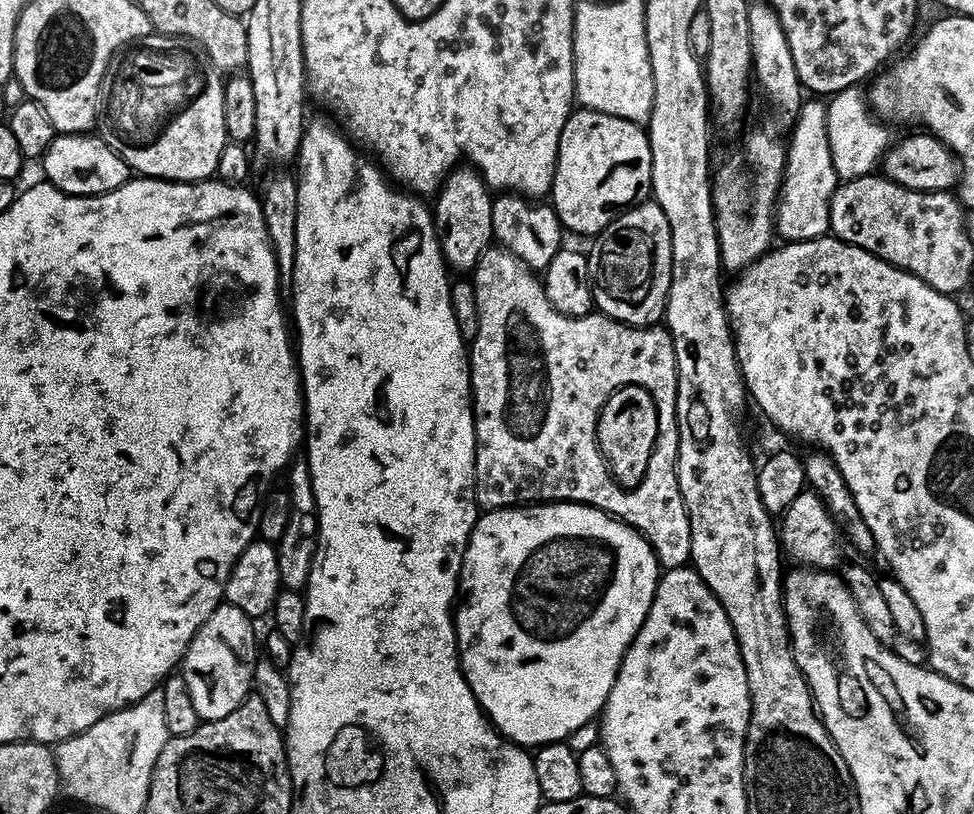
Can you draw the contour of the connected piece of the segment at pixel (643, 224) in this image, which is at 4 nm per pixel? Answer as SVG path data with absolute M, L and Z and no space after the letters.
M655 202L633 204L595 237L596 253L588 265L592 275L592 302L597 313L620 324L646 328L661 323L672 285L670 222Z

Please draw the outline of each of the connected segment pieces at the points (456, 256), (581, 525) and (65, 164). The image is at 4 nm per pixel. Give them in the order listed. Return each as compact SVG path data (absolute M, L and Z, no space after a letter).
M457 166L448 173L440 191L435 193L434 219L436 222L436 237L444 255L444 262L449 269L460 274L468 274L476 267L476 263L492 239L492 202L494 196L484 177L471 166Z
M537 502L527 506L493 508L477 519L468 545L464 547L464 561L460 563L458 603L454 608L456 647L460 653L460 670L463 672L474 698L504 737L521 746L554 744L569 739L572 732L588 721L595 721L608 700L616 681L620 663L632 640L638 634L646 614L656 596L656 583L662 575L662 565L646 537L623 520L589 504L567 502Z
M60 134L42 158L43 179L68 196L97 196L106 194L130 179L126 161L96 134Z

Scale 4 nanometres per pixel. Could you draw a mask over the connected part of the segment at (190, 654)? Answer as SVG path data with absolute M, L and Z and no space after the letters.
M221 602L212 611L210 618L202 622L202 626L189 642L182 661L182 675L186 678L186 687L190 689L194 710L198 710L201 721L226 718L226 714L230 714L230 710L237 708L253 691L252 675L258 653L256 653L256 632L252 629L252 624L254 624L253 617L242 614L238 606Z

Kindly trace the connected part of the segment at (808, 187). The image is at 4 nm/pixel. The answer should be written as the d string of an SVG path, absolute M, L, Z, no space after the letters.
M808 98L796 111L791 125L792 137L786 140L786 157L784 159L784 180L780 183L780 197L776 199L776 223L774 232L781 241L819 240L829 231L830 202L838 183L834 170L834 158L830 158L830 134L826 132L828 105L823 99Z

